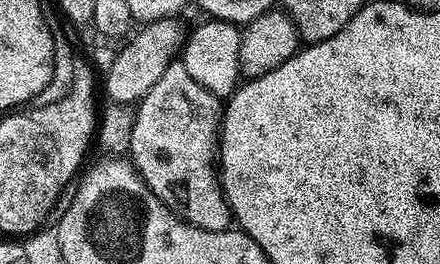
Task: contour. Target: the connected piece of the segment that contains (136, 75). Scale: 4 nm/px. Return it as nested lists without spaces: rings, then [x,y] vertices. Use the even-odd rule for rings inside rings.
[[[178,19],[153,20],[142,25],[143,28],[124,48],[116,54],[113,68],[106,72],[107,100],[116,104],[132,104],[143,99],[143,95],[165,74],[165,70],[180,55],[185,43],[185,32],[179,29]]]

